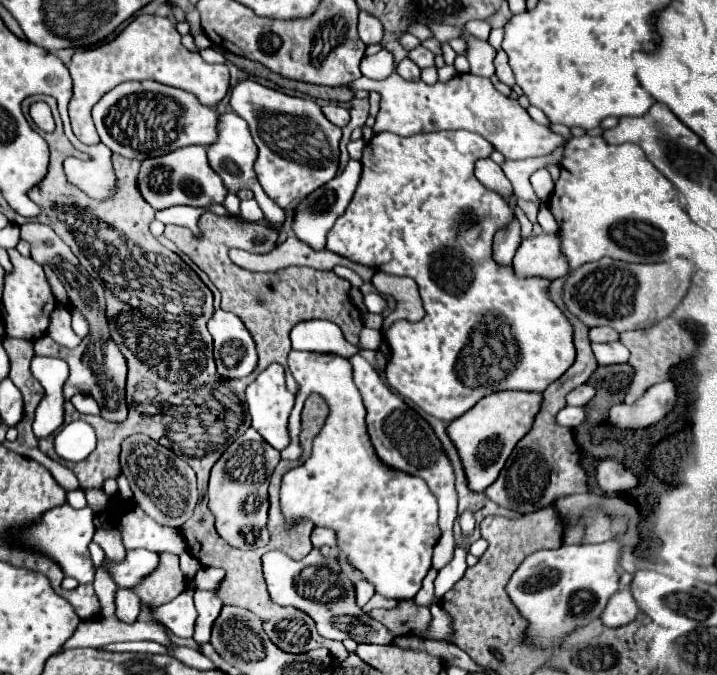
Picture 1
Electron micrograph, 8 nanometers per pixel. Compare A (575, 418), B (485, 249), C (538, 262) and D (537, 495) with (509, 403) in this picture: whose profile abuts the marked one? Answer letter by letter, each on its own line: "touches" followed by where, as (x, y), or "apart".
A: apart
B: touches (492, 393)
C: apart
D: touches (517, 442)

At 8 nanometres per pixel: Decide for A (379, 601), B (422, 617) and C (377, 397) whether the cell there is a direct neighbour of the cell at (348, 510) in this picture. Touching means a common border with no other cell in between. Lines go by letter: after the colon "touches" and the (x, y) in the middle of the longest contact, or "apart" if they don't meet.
A: touches (386, 597)
B: touches (405, 599)
C: touches (396, 467)

